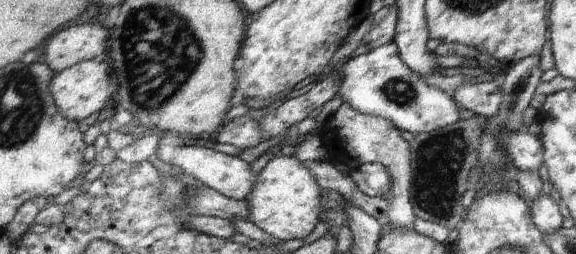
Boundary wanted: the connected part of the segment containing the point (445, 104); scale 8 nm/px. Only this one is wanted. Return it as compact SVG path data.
M396 41L354 59L347 59L343 65L344 83L339 94L344 103L354 105L360 113L384 117L401 130L410 131L414 136L432 133L434 130L469 119L475 114L471 111L462 113L451 93L429 85L404 61Z

